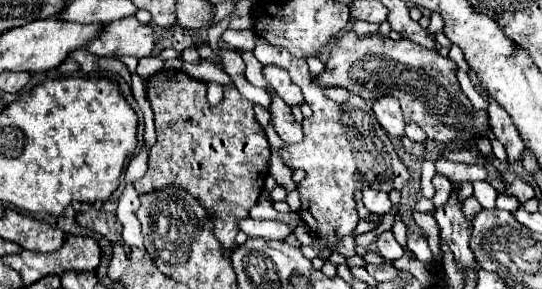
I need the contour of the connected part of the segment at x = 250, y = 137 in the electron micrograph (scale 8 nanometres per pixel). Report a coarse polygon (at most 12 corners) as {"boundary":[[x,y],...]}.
{"boundary":[[181,70],[147,82],[157,142],[139,194],[177,184],[233,250],[265,186],[253,102]]}

